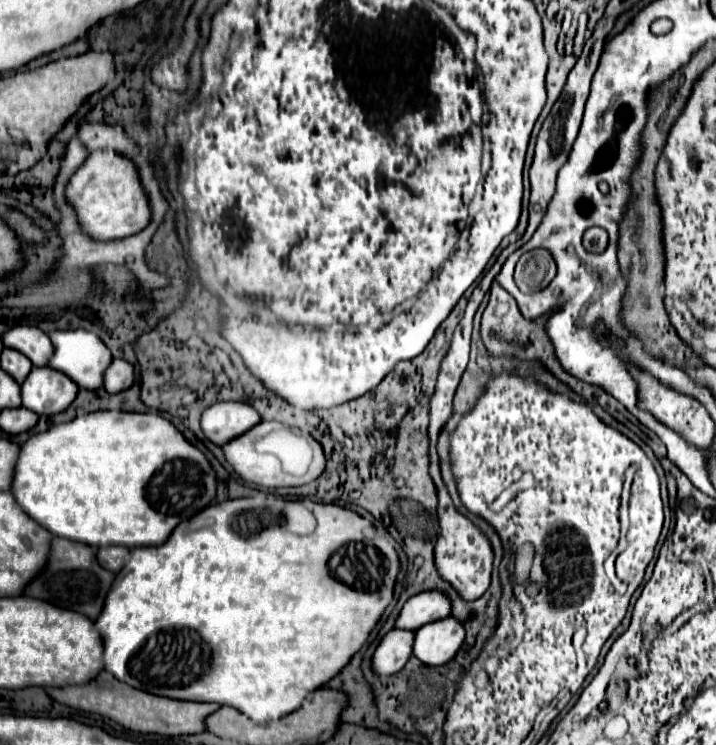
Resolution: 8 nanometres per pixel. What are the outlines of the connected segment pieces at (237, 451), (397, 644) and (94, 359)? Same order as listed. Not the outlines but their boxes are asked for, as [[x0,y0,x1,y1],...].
[[222,427,324,487],[372,629,414,679],[48,329,112,389]]

